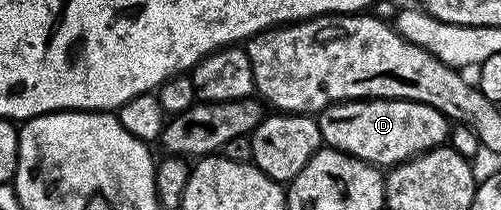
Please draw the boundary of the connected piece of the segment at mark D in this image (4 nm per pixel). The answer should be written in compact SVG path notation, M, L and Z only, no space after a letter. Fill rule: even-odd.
M341 100L315 116L322 141L368 164L388 170L420 152L440 148L449 139L451 122L435 106L414 100Z

